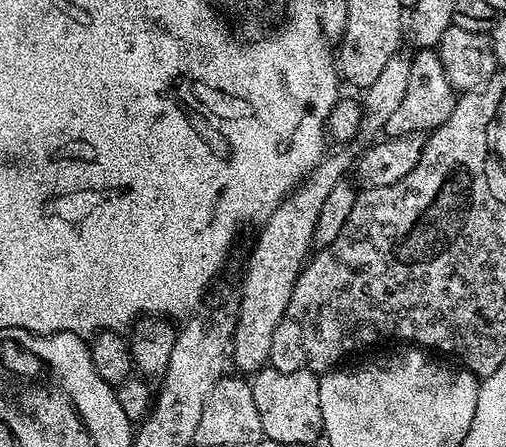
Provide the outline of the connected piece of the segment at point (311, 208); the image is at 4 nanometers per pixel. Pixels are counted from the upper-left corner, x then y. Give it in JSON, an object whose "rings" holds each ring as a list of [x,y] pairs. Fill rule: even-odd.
{"rings":[[[404,51],[392,56],[378,79],[374,79],[374,83],[363,90],[364,114],[356,139],[347,142],[346,147],[337,148],[340,149],[337,153],[329,152],[323,161],[316,164],[312,174],[259,226],[260,234],[257,235],[256,242],[252,245],[252,254],[248,257],[248,274],[244,277],[244,286],[238,289],[236,330],[230,350],[231,364],[236,364],[241,369],[237,369],[241,374],[255,375],[269,364],[274,327],[278,327],[286,311],[286,303],[290,303],[294,283],[313,250],[318,211],[322,211],[322,202],[330,195],[330,191],[334,191],[334,187],[338,187],[340,181],[353,172],[358,154],[384,133],[386,119],[390,119],[390,115],[402,104],[406,95],[411,62],[411,56]]]}

